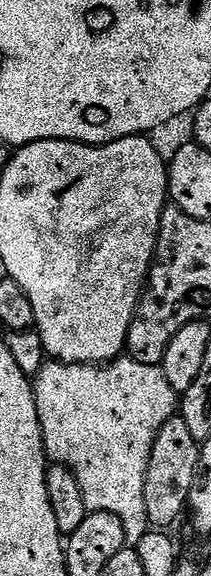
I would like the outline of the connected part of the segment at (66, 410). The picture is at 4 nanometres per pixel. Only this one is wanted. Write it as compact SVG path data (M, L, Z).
M120 355L113 361L108 361L102 365L70 365L64 361L56 361L54 359L48 360L43 366L43 370L39 372L33 379L33 388L35 390L35 402L37 403L37 415L39 416L39 422L41 423L41 431L43 432L43 452L47 454L48 458L56 465L63 465L70 473L77 479L77 483L81 487L81 495L85 495L85 507L88 513L108 513L109 515L117 515L117 519L121 519L121 523L125 527L125 539L127 545L131 547L138 546L139 540L143 538L146 533L149 532L149 526L147 524L147 516L145 515L145 471L149 471L149 455L153 451L153 443L157 439L157 431L161 431L161 427L170 419L170 417L176 416L177 406L180 404L180 394L173 391L173 387L169 387L169 379L165 379L162 368L158 365L146 365L145 363L137 363L135 358L130 355Z

